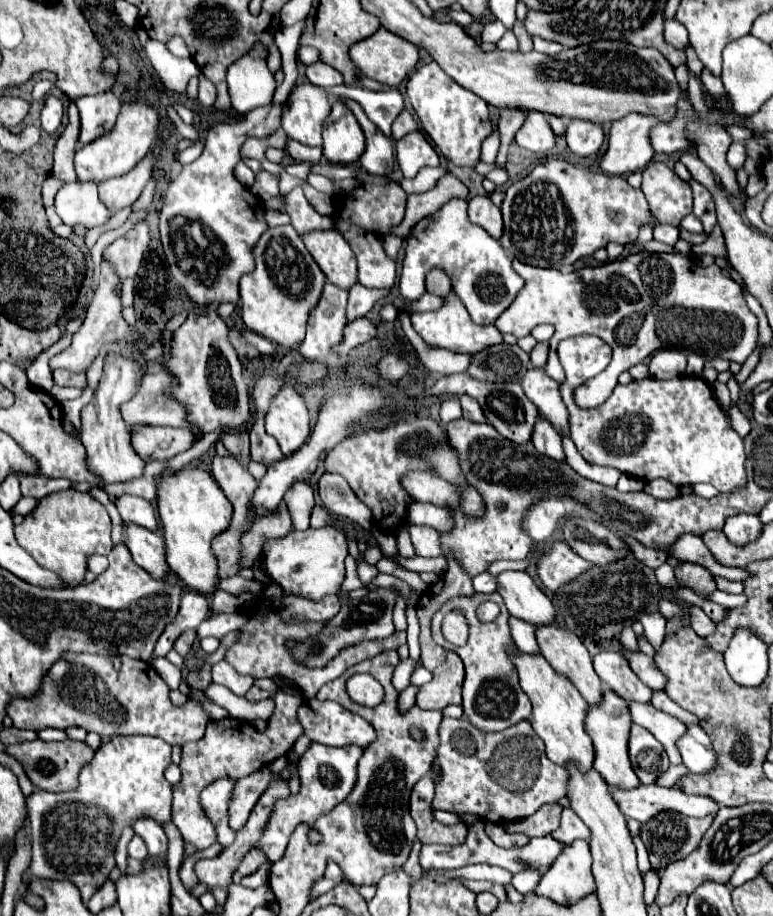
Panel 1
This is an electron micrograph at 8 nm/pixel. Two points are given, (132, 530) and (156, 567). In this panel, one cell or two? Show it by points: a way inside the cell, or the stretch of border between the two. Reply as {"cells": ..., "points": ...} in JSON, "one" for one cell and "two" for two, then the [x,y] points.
{"cells":"one","points":[[145,549]]}

